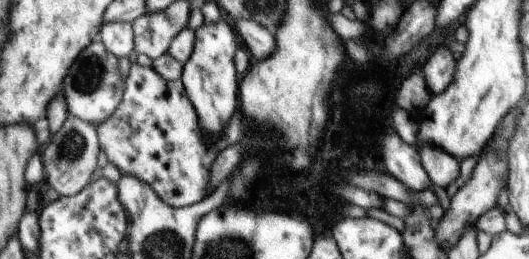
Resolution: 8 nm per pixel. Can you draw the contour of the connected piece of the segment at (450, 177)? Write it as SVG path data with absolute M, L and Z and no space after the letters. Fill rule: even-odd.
M430 144L418 145L417 149L422 166L426 173L429 174L433 185L445 190L448 185L457 181L460 164L458 159L455 159L441 148Z

